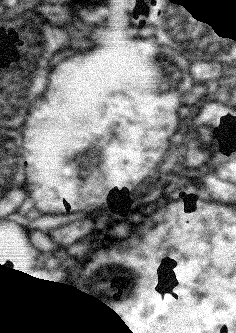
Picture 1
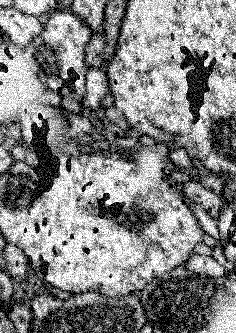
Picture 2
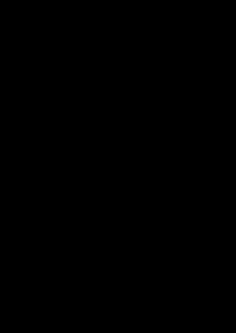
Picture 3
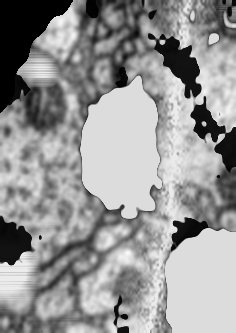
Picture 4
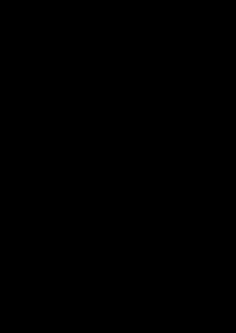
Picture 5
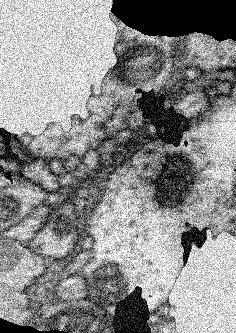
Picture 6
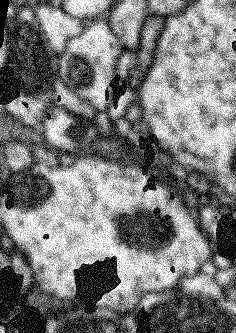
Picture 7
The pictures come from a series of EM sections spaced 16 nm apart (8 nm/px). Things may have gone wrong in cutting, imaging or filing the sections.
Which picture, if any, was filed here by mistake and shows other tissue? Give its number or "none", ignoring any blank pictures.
none

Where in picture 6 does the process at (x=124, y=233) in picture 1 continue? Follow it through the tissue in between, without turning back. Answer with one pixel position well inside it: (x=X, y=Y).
(x=136, y=119)

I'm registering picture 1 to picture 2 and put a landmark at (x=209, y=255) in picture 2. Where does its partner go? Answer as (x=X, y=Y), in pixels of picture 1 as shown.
(x=19, y=209)

